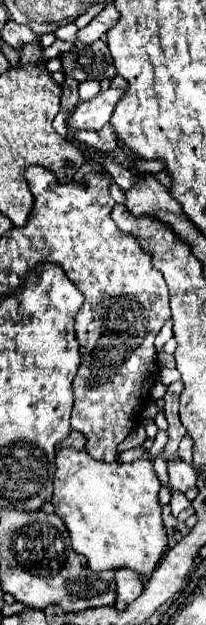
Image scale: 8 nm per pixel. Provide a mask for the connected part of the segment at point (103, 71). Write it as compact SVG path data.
M77 41L73 49L61 53L59 59L63 63L63 71L79 83L89 79L103 81L117 75L109 47L103 41L95 41L89 45Z

